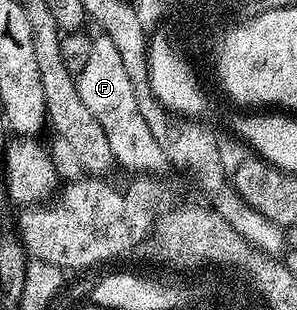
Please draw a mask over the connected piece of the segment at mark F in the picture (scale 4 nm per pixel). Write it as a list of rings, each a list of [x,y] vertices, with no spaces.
[[[103,32],[97,33],[86,53],[86,64],[76,78],[78,96],[82,96],[82,104],[94,112],[94,120],[102,124],[102,132],[110,142],[110,152],[114,152],[116,157],[116,166],[125,166],[128,170],[165,169],[162,148],[158,148],[150,128],[146,128],[146,120],[142,120],[142,112],[138,112],[138,100],[134,100],[134,88],[130,84],[130,76],[126,76],[126,68],[122,68],[122,56],[118,56],[114,40],[107,38]]]

